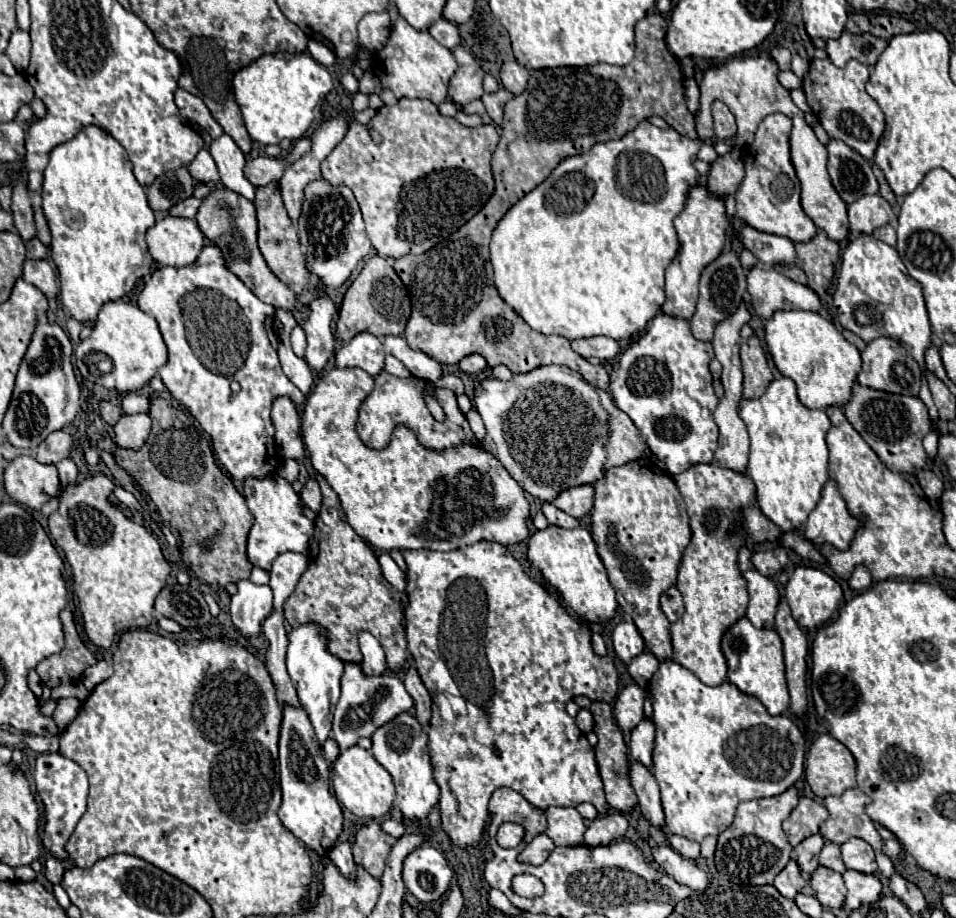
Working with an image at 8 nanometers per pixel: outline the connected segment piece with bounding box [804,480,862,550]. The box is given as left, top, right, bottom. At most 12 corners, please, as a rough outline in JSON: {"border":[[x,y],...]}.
{"border":[[834,480],[810,512],[804,535],[848,550],[862,522],[848,512]]}

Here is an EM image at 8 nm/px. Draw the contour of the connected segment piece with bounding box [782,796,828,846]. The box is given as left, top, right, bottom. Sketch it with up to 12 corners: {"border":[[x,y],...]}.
{"border":[[802,796],[784,820],[792,846],[818,834],[828,810],[814,798]]}

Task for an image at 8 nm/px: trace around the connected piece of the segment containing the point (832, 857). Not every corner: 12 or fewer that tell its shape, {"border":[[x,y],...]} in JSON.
{"border":[[826,842],[820,864],[840,874],[846,866],[840,858],[840,846]]}

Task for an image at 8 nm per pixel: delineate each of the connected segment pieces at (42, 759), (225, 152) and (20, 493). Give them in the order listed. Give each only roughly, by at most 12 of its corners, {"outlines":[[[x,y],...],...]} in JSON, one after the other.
{"outlines":[[[40,754],[34,772],[44,802],[42,844],[66,858],[86,812],[88,776],[60,754]],[[228,134],[210,142],[222,184],[248,200],[254,186],[244,178],[246,158]],[[32,456],[4,470],[8,496],[40,510],[60,486],[56,466]]]}

